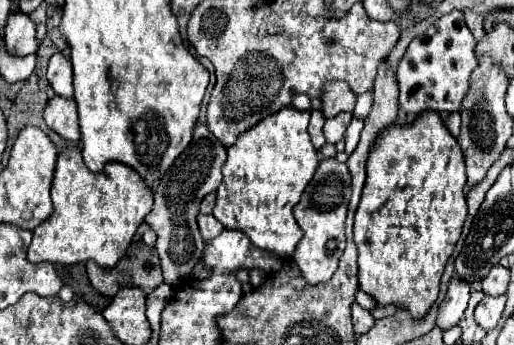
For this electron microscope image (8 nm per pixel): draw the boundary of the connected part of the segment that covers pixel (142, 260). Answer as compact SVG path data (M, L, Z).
M136 243L136 259L124 257L114 269L86 263L86 271L90 285L106 297L114 297L122 287L140 287L142 291L152 293L164 283L156 251L144 243Z

